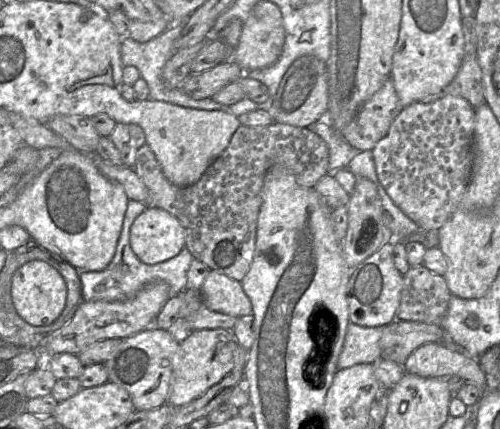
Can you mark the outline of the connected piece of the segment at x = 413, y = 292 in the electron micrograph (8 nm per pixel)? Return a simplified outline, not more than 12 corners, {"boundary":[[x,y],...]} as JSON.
{"boundary":[[410,266],[396,320],[441,325],[452,296],[444,276]]}

